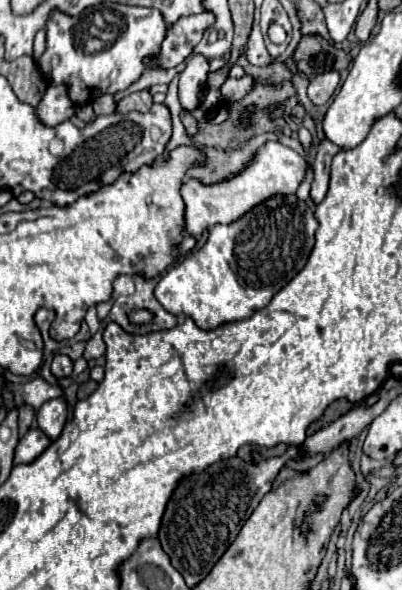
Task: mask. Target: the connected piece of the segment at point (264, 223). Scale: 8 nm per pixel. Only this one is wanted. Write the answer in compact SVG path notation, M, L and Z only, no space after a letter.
M272 195L270 199L252 207L234 223L210 227L206 243L190 257L186 257L180 265L168 269L160 277L154 295L166 311L174 315L188 315L202 329L214 329L222 323L246 319L258 309L264 309L274 297L274 293L278 293L286 283L290 283L292 277L304 267L314 247L316 227L318 221L306 201L300 201L296 195Z

